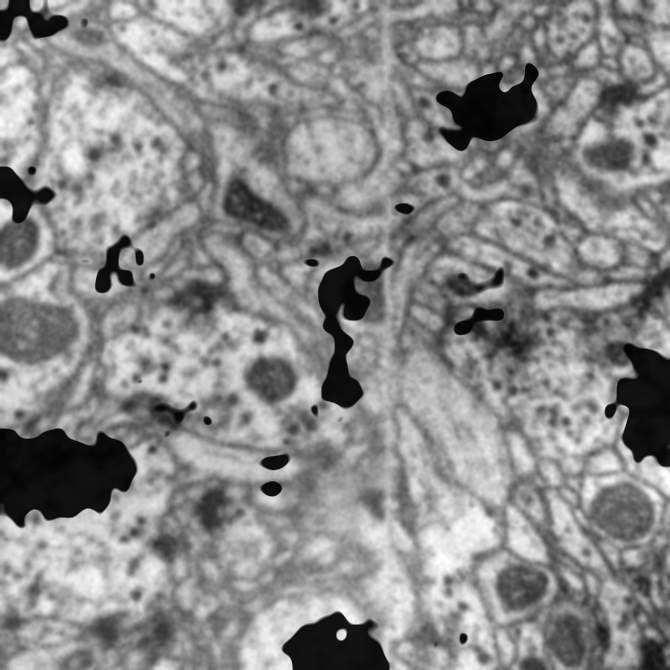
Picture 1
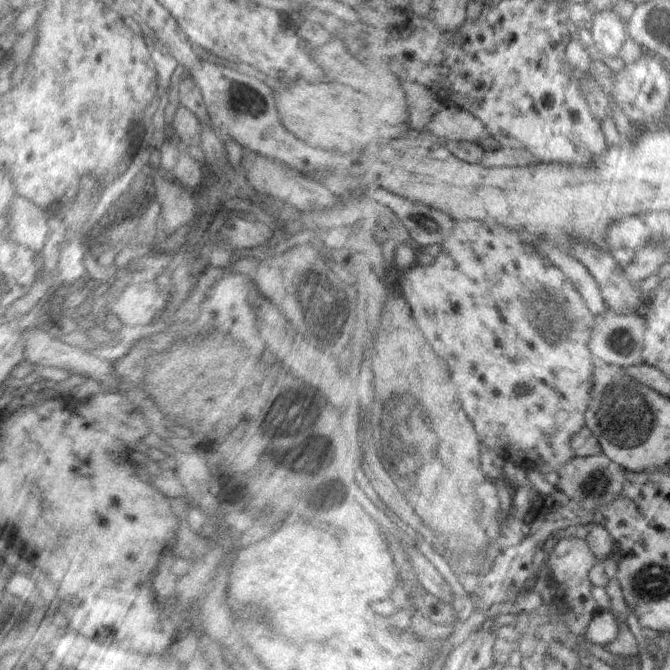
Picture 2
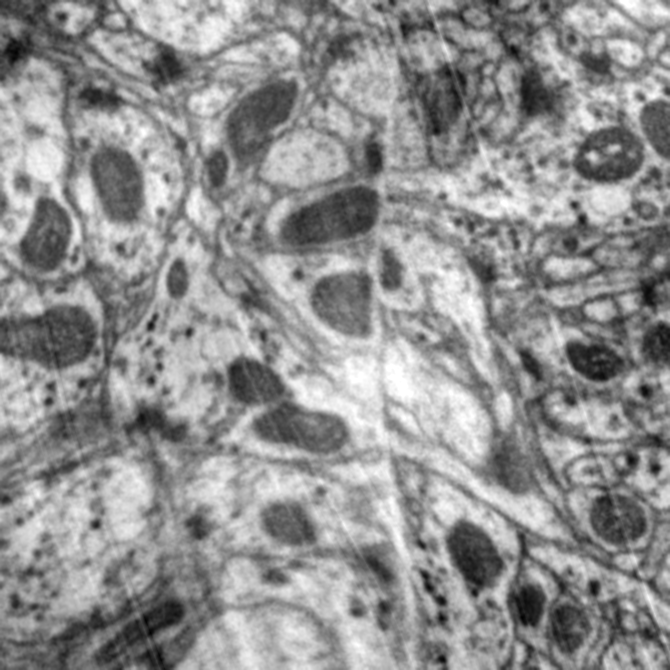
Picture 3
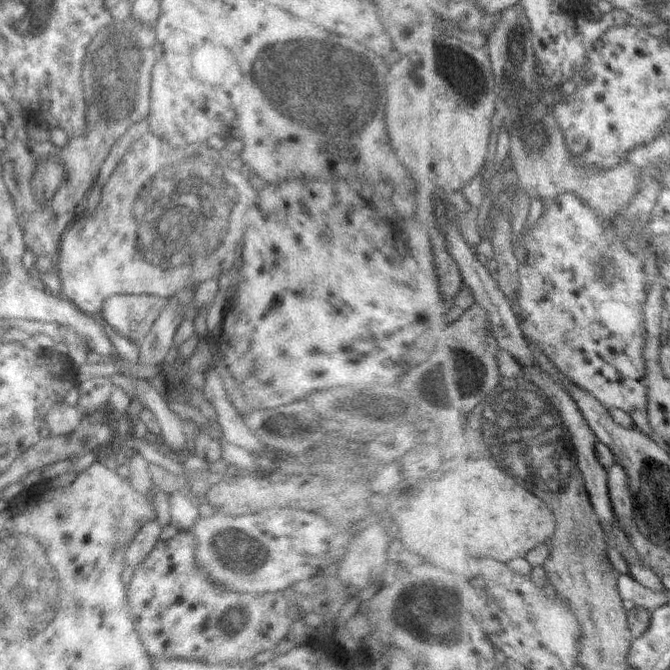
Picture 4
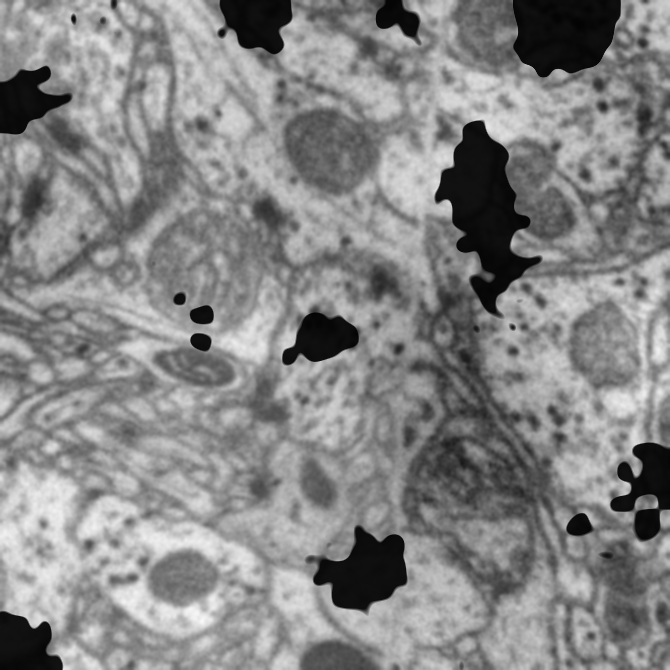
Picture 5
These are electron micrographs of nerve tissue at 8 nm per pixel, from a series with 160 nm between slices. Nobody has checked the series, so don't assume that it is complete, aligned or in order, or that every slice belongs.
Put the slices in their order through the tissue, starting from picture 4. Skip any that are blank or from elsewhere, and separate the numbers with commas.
4, 5, 2, 1, 3

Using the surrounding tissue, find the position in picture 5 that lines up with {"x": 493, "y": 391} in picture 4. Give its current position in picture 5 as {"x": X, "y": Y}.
{"x": 443, "y": 447}

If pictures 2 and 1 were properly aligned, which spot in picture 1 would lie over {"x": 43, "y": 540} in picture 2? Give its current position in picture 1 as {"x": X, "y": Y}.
{"x": 88, "y": 597}

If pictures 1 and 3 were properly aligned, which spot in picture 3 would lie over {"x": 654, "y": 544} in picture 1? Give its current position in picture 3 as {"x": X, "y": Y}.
{"x": 651, "y": 551}

